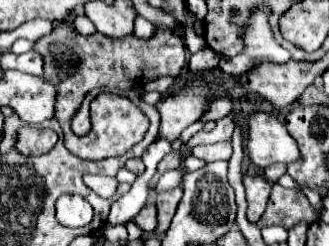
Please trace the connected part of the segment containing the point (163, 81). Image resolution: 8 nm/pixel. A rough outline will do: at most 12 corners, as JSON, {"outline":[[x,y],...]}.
{"outline":[[159,77],[145,85],[145,91],[159,91],[165,95],[173,79]]}

